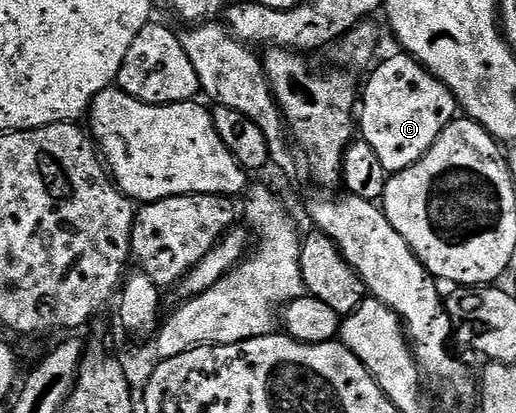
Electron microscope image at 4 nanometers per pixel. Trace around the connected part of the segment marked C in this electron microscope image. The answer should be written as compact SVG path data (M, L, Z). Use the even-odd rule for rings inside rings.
M407 53L397 54L384 62L381 60L367 74L368 82L362 85L362 104L358 109L359 136L374 147L389 175L418 163L458 113L452 93L433 73L423 69Z

